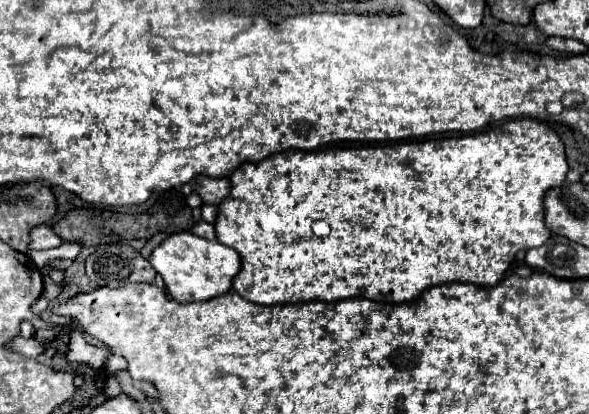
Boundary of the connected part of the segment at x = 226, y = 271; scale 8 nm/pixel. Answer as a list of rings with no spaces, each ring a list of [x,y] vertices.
[[[190,231],[168,235],[150,255],[152,267],[162,275],[164,285],[172,299],[180,303],[188,301],[208,301],[232,289],[234,277],[240,273],[240,255],[218,243],[202,239]]]

